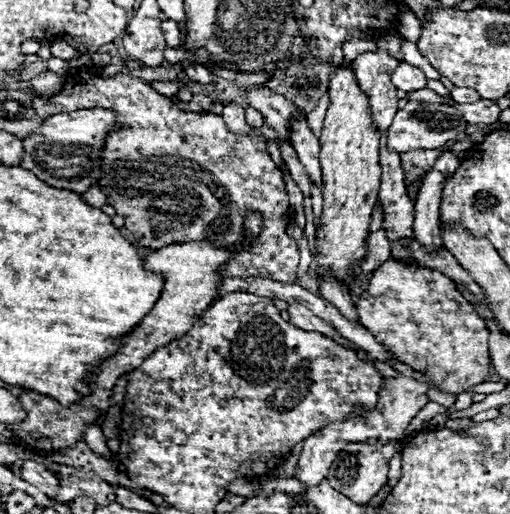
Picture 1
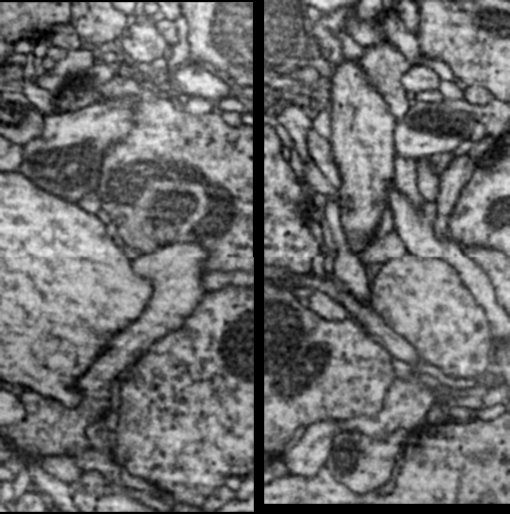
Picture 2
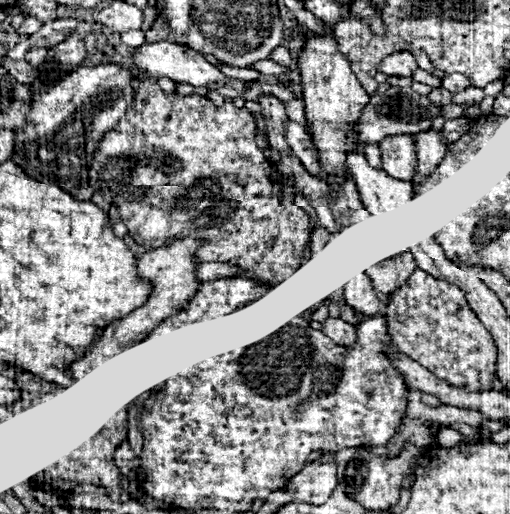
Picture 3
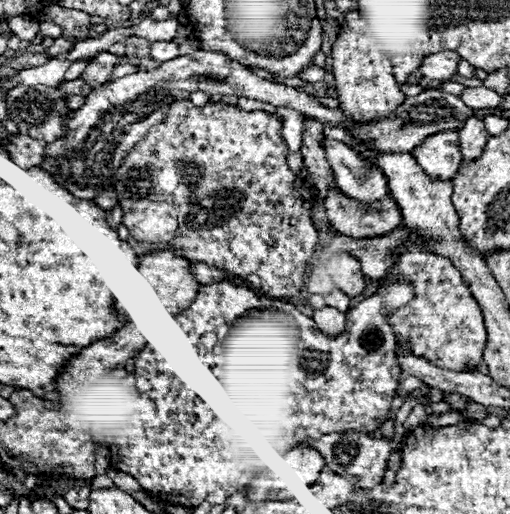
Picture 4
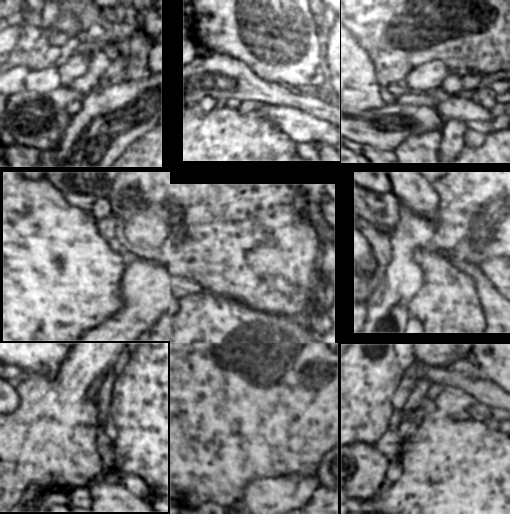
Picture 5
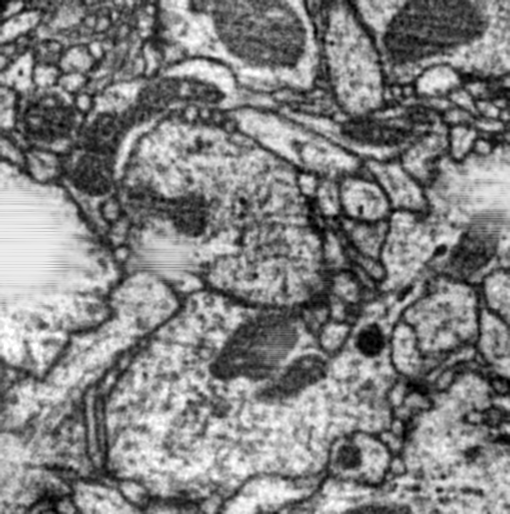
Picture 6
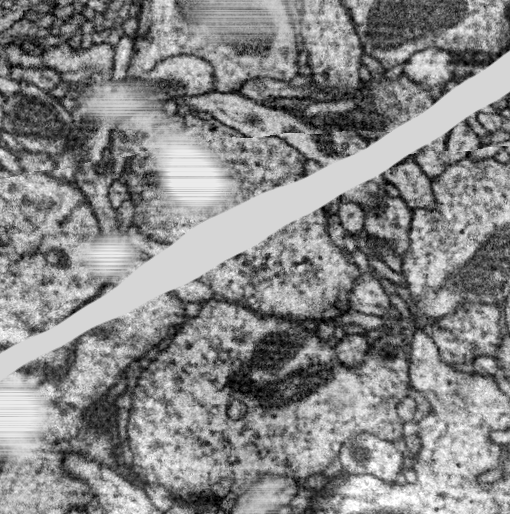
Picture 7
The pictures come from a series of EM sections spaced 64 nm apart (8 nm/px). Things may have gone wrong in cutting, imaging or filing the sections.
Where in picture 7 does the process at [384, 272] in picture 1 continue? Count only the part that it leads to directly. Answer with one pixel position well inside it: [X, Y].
[473, 332]

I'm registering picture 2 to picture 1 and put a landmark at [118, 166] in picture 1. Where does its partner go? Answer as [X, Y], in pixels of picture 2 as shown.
[110, 168]

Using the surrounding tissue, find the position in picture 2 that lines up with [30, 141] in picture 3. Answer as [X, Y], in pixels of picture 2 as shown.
[45, 156]

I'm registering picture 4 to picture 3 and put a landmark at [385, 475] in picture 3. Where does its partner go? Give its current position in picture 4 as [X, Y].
[372, 458]

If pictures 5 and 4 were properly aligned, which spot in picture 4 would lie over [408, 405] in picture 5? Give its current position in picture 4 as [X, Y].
[409, 401]

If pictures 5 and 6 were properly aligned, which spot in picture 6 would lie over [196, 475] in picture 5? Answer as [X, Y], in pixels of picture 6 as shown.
[196, 474]

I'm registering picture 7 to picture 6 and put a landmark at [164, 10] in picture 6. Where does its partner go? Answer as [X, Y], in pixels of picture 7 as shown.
[149, 9]

